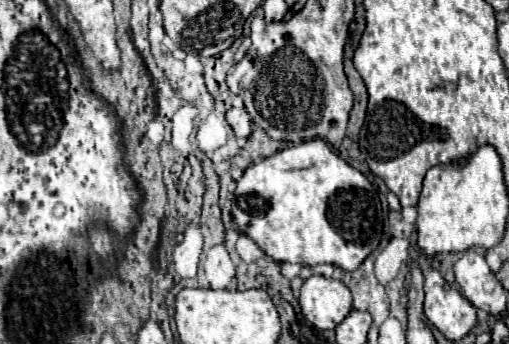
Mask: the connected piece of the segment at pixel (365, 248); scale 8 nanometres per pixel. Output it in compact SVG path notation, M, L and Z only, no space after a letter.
M310 139L292 145L260 163L250 165L236 181L232 215L236 225L240 227L240 233L250 235L270 259L278 263L288 261L308 267L330 263L344 271L356 271L362 265L362 261L378 247L384 229L384 215L378 191L324 139Z

